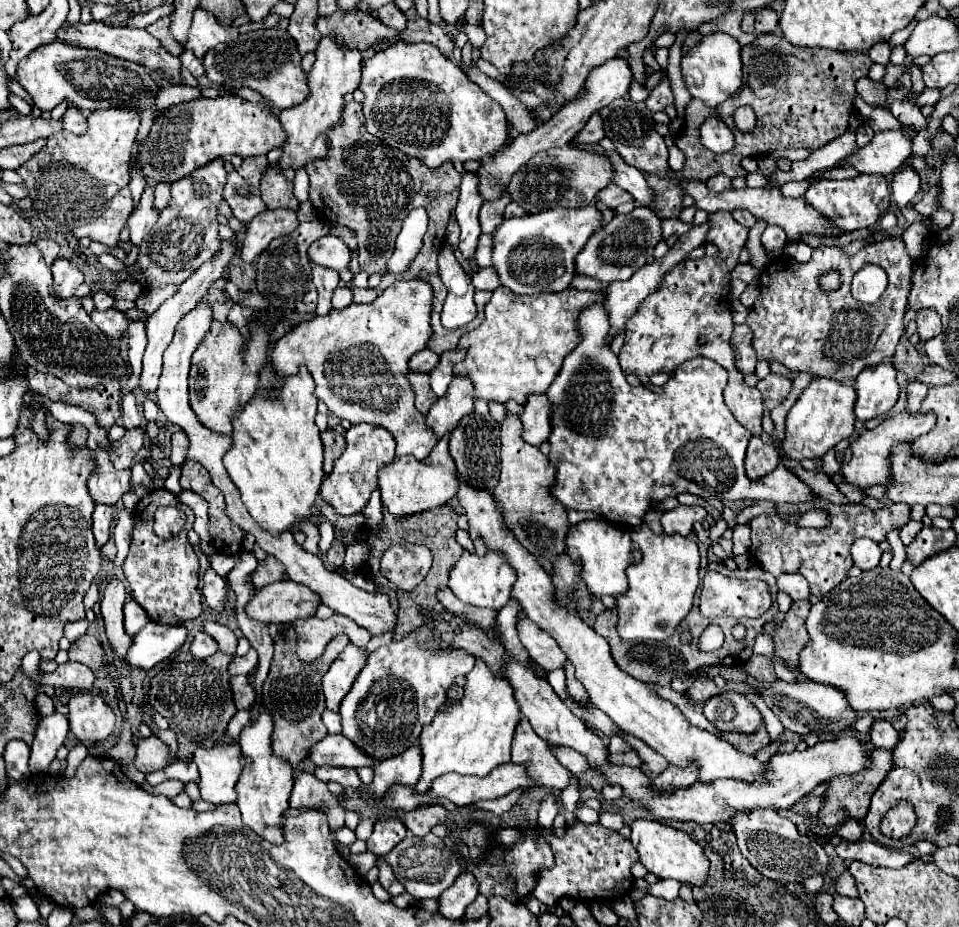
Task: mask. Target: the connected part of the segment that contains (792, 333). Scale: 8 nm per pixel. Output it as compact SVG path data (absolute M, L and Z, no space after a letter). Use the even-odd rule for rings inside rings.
M887 238L887 240L883 240L883 242L867 244L867 246L865 246L857 256L853 256L853 258L843 256L837 246L821 246L815 248L815 250L813 250L813 258L811 258L811 262L807 262L807 264L799 264L799 262L795 262L795 260L793 260L791 256L787 256L787 254L775 258L775 260L761 272L761 278L759 278L761 292L759 292L759 296L757 296L757 300L755 300L755 304L753 304L751 312L749 312L749 316L747 316L747 320L745 320L745 324L753 330L753 348L755 348L757 358L759 358L759 360L767 360L767 362L773 362L773 360L775 360L775 362L781 362L781 364L785 364L791 372L811 372L813 376L825 376L825 378L833 378L833 380L855 380L857 374L859 374L863 368L875 366L875 364L883 362L883 358L893 356L895 346L897 346L897 342L899 342L899 338L901 338L901 334L903 334L903 330L905 330L905 312L907 312L907 296L909 296L909 292L911 292L913 264L915 264L915 262L913 262L913 258L907 254L905 244L903 244L901 238ZM865 264L877 264L877 266L881 266L881 268L887 272L887 276L889 276L889 286L887 286L887 290L883 292L883 296L881 296L875 304L861 304L859 300L855 300L855 298L851 296L851 288L849 288L851 278L853 278L853 274L859 272ZM829 270L839 270L841 276L843 276L843 284L841 284L841 288L839 288L837 292L825 294L825 292L819 288L819 282L817 282L817 280L819 280L821 274L825 274L825 272L829 272Z

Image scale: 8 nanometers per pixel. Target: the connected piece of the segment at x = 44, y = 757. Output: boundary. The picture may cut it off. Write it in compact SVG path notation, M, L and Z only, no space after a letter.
M55 712L39 722L29 758L29 770L33 774L45 774L49 770L49 764L55 760L55 752L65 742L67 732L69 720L63 714Z

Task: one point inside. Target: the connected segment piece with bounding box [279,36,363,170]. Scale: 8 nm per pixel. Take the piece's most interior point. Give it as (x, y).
(336, 71)

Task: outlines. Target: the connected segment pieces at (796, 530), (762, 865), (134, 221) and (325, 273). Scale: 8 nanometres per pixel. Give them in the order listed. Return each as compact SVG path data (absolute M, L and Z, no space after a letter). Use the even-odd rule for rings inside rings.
M817 498L811 504L801 504L805 510L779 510L779 516L757 516L749 522L751 526L751 556L759 568L771 572L773 576L785 572L803 574L811 586L811 594L815 598L823 598L831 592L841 580L847 578L849 568L853 566L853 558L849 556L849 548L857 538L871 538L875 542L885 540L887 532L893 526L903 526L909 522L909 504L893 504L881 510L871 510L863 504L843 504L833 510L833 504L825 498ZM809 510L825 510L831 516L831 524L823 528L803 528L785 522L785 514L803 514Z
M773 808L737 812L737 816L733 816L733 820L729 822L737 836L737 846L743 858L747 858L753 868L757 868L763 876L771 880L803 882L813 874L825 874L825 870L829 868L829 858L823 846L817 844L813 838L801 836L797 832L797 826Z
M147 186L141 200L139 200L139 206L131 212L131 216L127 220L127 230L129 230L131 242L135 246L141 244L143 236L153 228L157 218L159 218L159 212L153 206L153 188Z
M313 266L313 284L319 292L319 304L317 304L317 316L325 316L331 312L331 296L339 284L339 274L329 268Z

